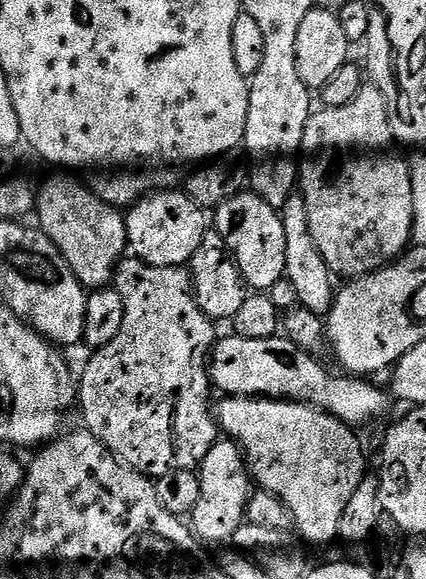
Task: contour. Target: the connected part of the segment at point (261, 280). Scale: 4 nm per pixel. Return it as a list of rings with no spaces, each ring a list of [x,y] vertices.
[[[250,190],[229,198],[229,202],[214,209],[213,228],[221,234],[221,238],[225,238],[225,246],[241,270],[248,289],[267,294],[273,286],[277,286],[279,280],[286,277],[285,226],[282,215],[276,208],[269,206],[269,202],[265,202]]]

